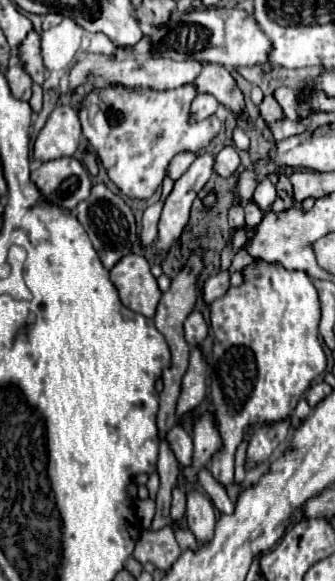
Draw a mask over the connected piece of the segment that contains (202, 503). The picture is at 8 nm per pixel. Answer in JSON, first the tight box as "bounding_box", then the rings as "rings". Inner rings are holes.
{"bounding_box":[186,490,214,542],"rings":[[[198,490],[188,492],[188,510],[186,510],[188,528],[194,532],[198,542],[206,542],[214,536],[214,506],[210,498],[206,498]]]}

